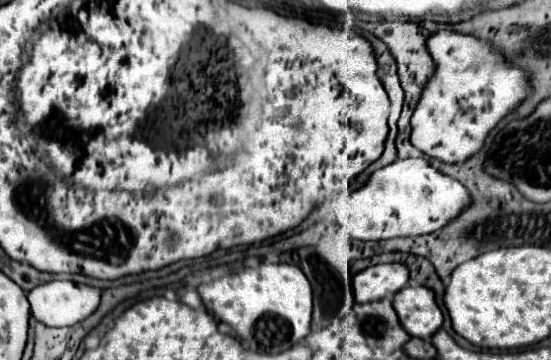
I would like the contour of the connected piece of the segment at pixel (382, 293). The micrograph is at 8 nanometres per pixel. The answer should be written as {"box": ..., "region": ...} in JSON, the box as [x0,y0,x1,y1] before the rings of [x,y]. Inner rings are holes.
{"box":[353,263,409,303],"region":[[[385,263],[363,269],[353,277],[357,303],[371,303],[395,295],[409,281],[409,269],[403,263]]]}

